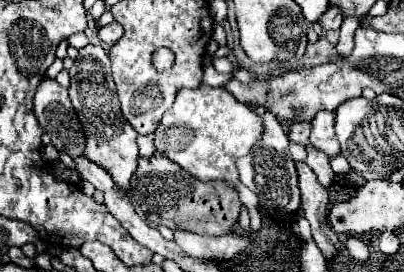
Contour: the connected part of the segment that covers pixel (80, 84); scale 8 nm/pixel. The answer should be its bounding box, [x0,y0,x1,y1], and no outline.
[69,43,139,191]

